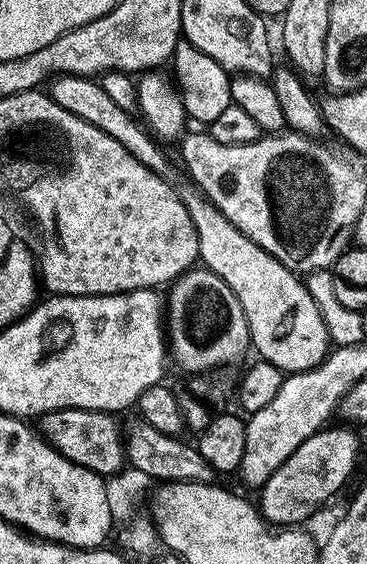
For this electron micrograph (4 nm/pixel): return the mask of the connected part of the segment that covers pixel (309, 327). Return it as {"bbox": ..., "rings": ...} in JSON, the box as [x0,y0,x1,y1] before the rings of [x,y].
{"bbox":[47,75,331,373],"rings":[[[73,75],[54,76],[47,85],[47,94],[59,107],[64,107],[65,111],[77,115],[78,118],[85,119],[86,122],[93,123],[113,139],[121,143],[124,152],[133,155],[142,166],[147,166],[154,174],[158,175],[167,185],[174,190],[181,199],[182,205],[193,219],[194,229],[198,235],[198,249],[202,264],[221,277],[228,283],[230,289],[237,295],[238,302],[241,303],[242,310],[245,311],[247,326],[250,329],[251,345],[262,360],[273,363],[275,367],[284,373],[300,373],[302,370],[311,370],[320,365],[331,350],[331,342],[326,329],[326,323],[322,319],[322,313],[311,297],[304,282],[294,270],[285,267],[275,256],[269,255],[259,244],[253,243],[248,236],[235,225],[229,223],[223,212],[221,212],[204,194],[196,187],[190,178],[185,176],[184,170],[175,162],[167,161],[164,151],[148,130],[144,131],[133,121],[130,114],[121,111],[113,99],[107,95],[100,82],[94,78],[79,77]]]}

